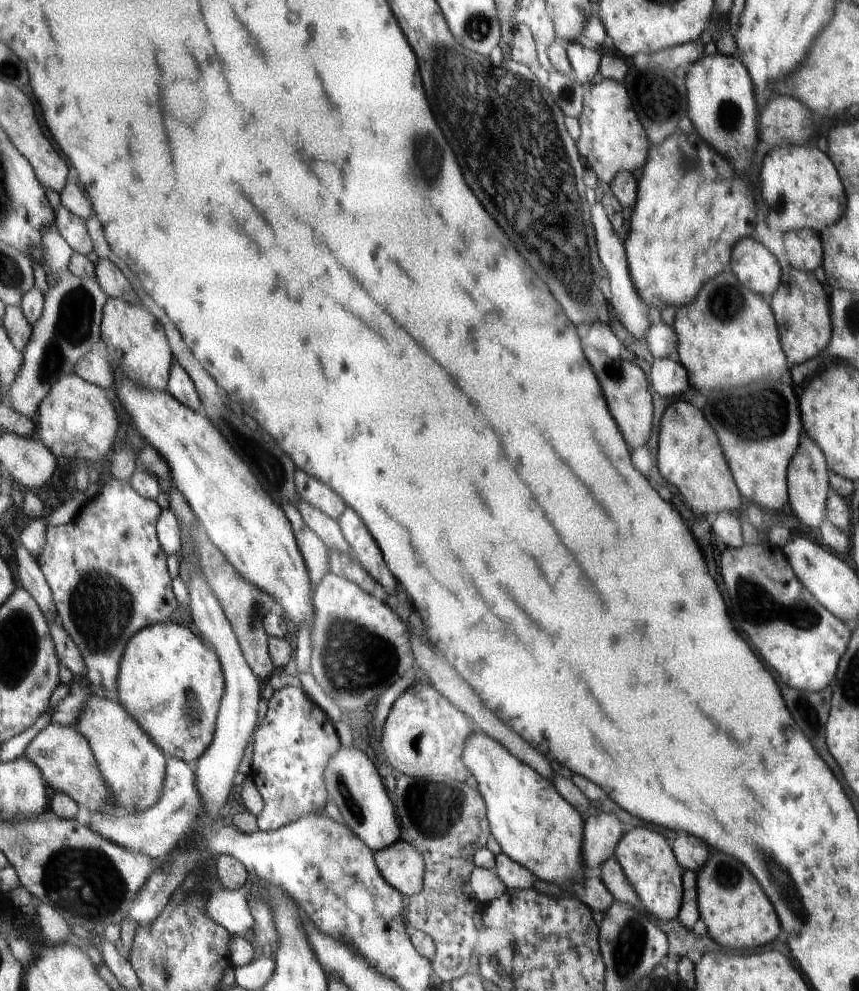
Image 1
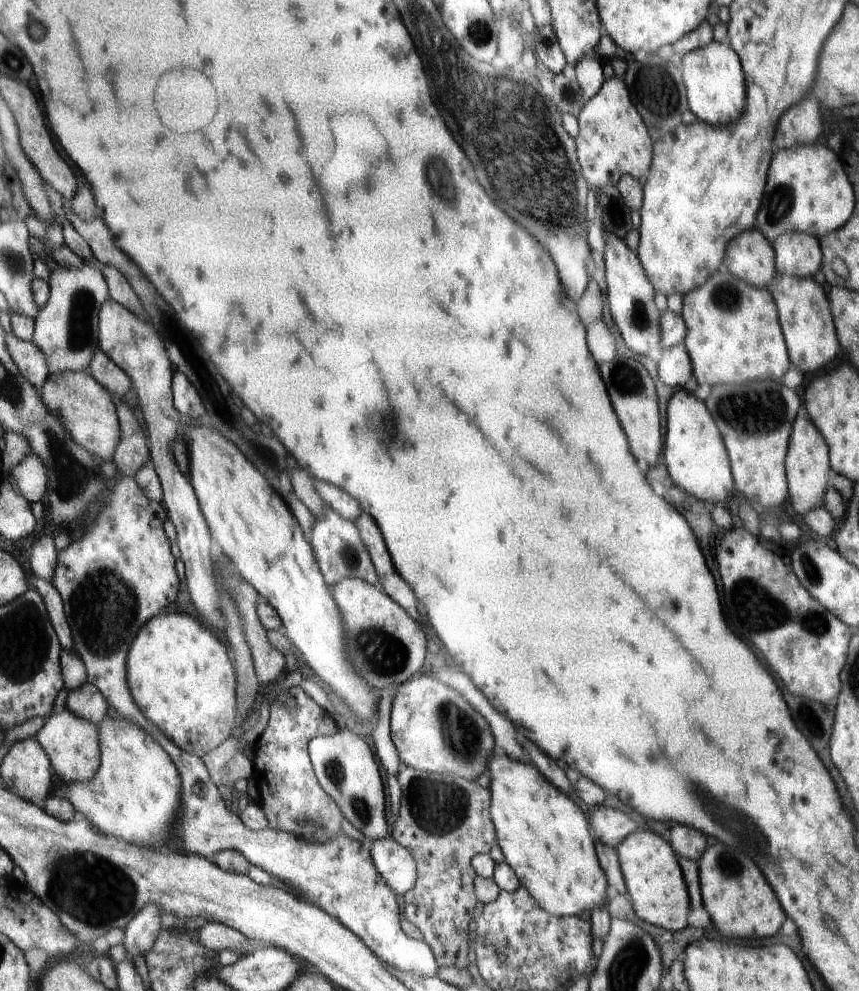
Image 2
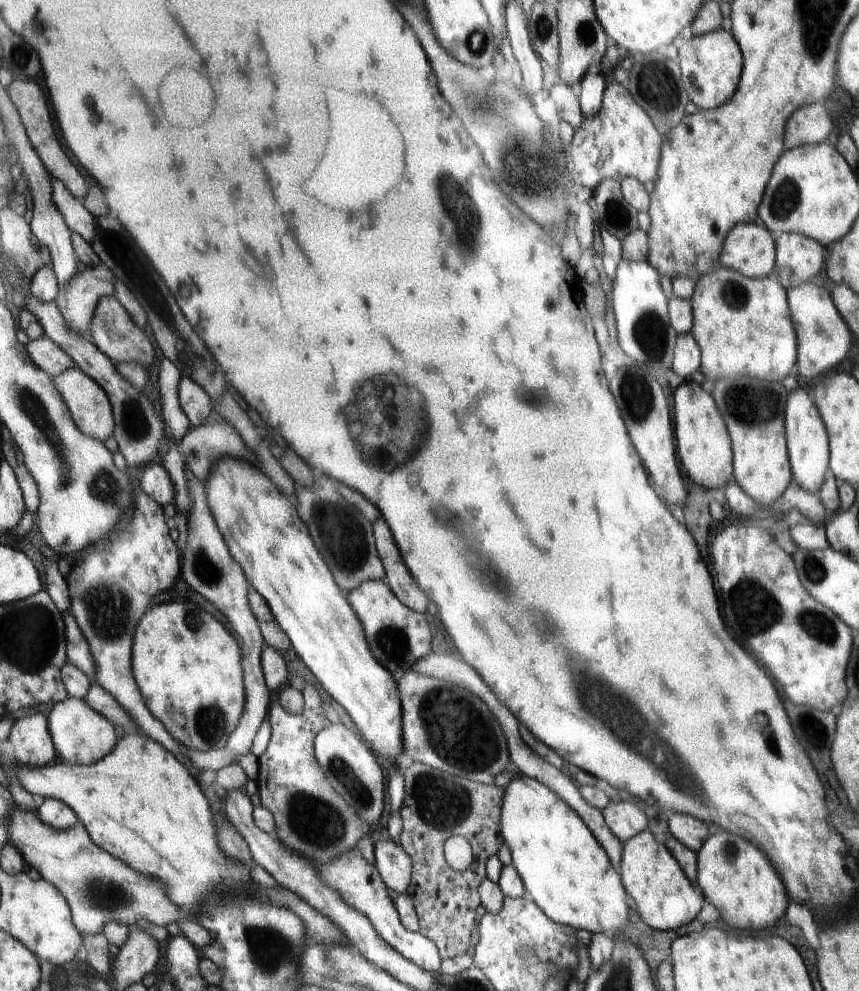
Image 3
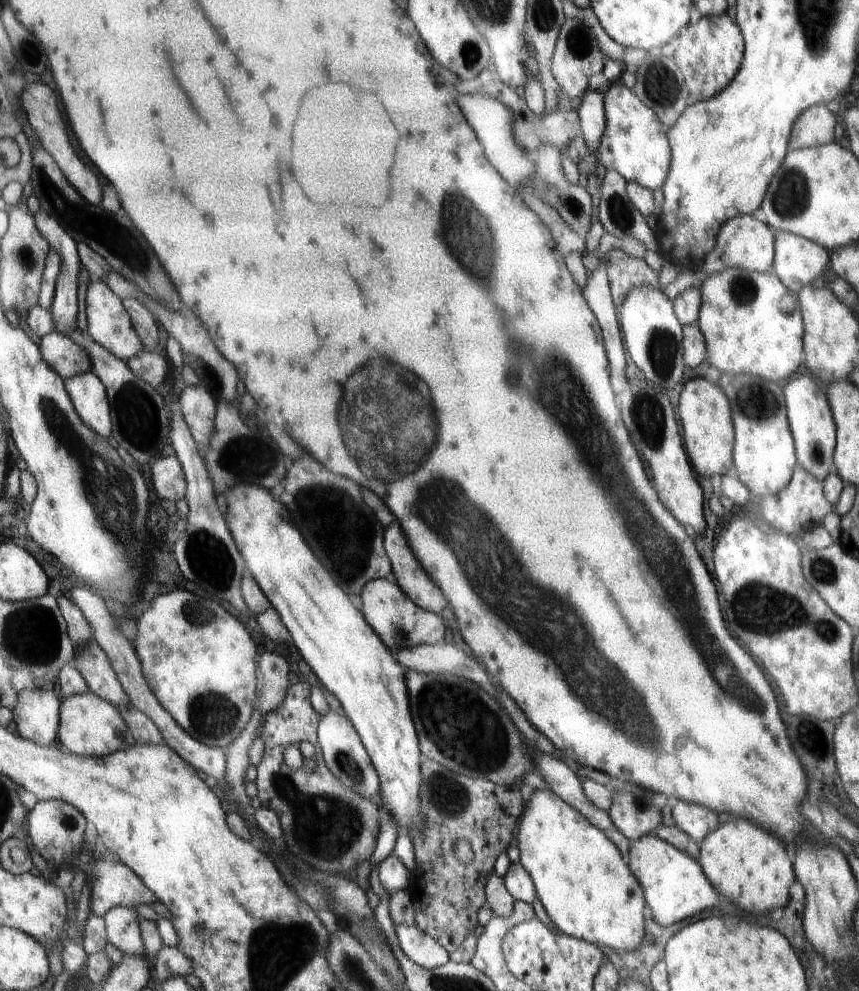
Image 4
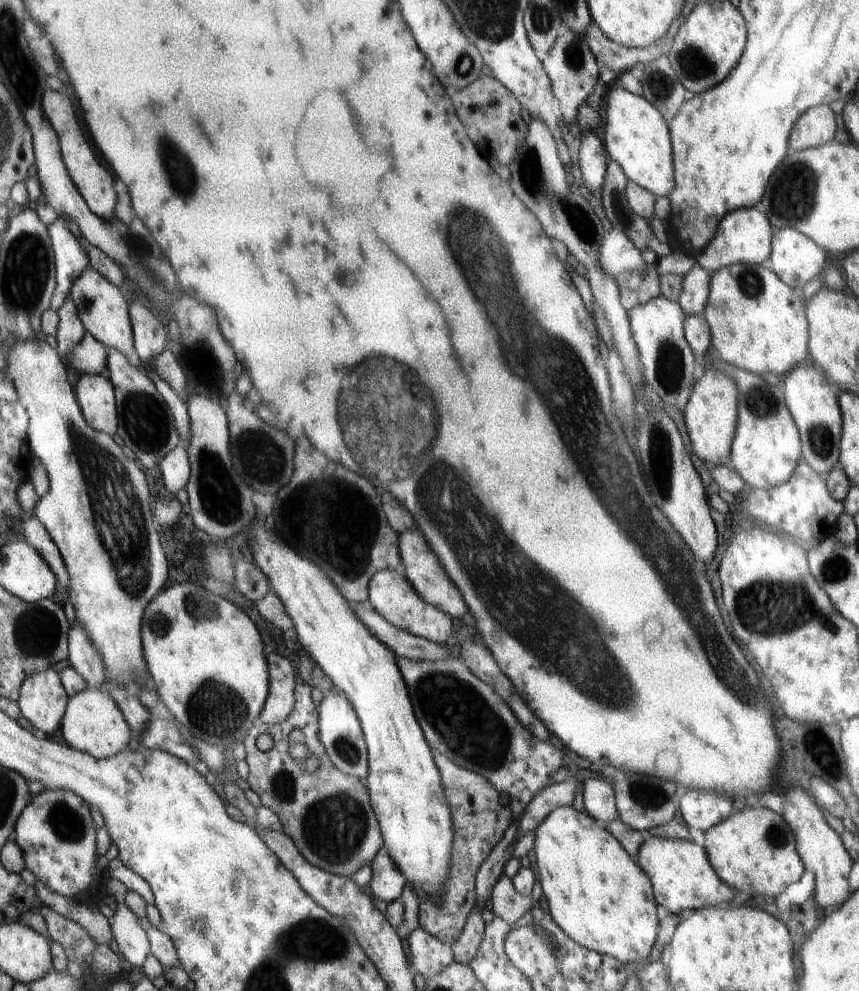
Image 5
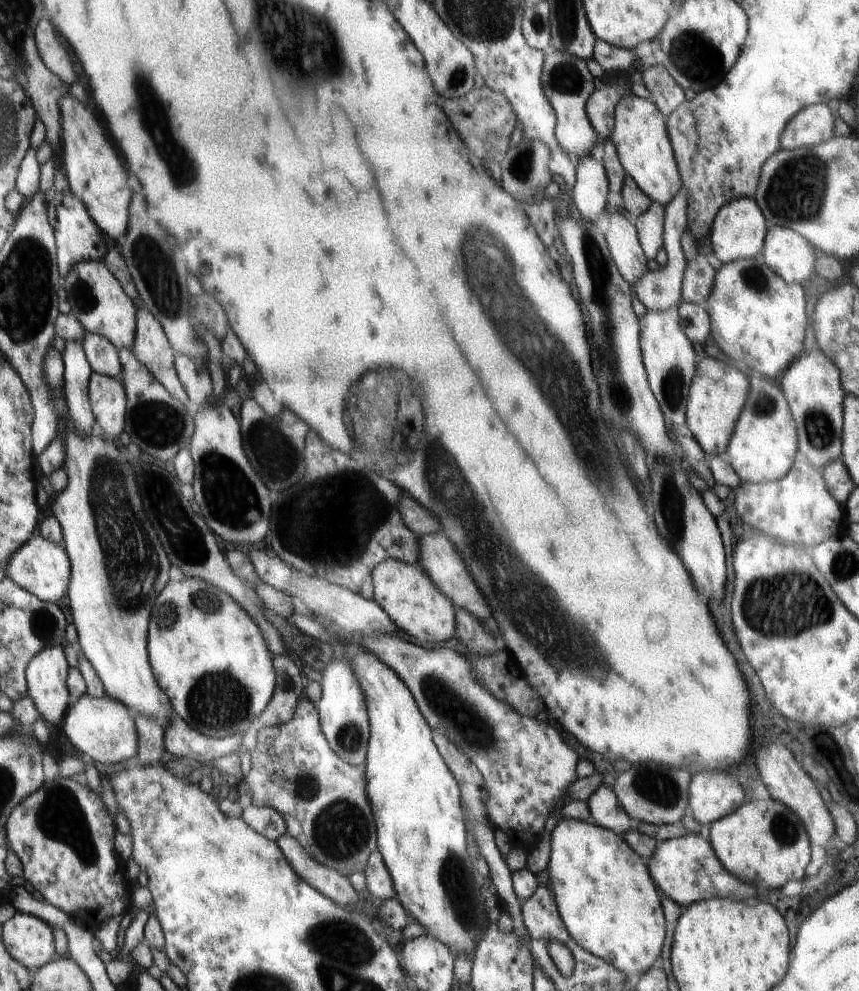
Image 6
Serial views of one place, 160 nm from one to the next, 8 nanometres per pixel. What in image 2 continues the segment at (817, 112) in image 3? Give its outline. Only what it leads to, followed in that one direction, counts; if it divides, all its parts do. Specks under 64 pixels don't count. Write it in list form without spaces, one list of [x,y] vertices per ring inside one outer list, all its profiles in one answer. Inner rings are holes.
[[[806,98],[794,105],[794,110],[782,118],[782,126],[778,126],[778,150],[789,149],[790,146],[809,145],[820,136],[820,106],[816,100]]]

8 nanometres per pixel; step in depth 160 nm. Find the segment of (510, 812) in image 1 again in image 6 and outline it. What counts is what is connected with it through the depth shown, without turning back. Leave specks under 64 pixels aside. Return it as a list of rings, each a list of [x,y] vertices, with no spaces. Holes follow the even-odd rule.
[[[563,817],[551,834],[551,850],[546,874],[555,894],[557,909],[574,940],[590,954],[605,959],[624,974],[642,974],[650,970],[664,944],[664,914],[658,892],[652,884],[646,864],[625,841],[624,836],[602,828],[592,820]]]

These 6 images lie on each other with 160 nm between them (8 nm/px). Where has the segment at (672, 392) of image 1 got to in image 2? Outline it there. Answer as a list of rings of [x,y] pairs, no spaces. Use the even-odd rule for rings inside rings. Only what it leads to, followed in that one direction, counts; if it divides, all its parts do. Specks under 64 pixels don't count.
[[[683,344],[664,348],[662,358],[657,363],[658,383],[675,389],[684,388],[693,374],[690,357]]]

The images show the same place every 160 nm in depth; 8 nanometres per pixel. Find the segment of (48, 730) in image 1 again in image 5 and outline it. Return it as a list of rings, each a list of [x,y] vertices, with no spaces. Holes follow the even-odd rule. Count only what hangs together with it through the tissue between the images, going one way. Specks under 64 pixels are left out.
[[[90,686],[84,693],[77,694],[70,698],[62,733],[71,747],[84,751],[85,753],[93,754],[99,759],[119,755],[132,744],[132,727],[126,715],[118,706],[118,703],[114,700],[110,692],[100,687],[92,688],[92,686]]]

